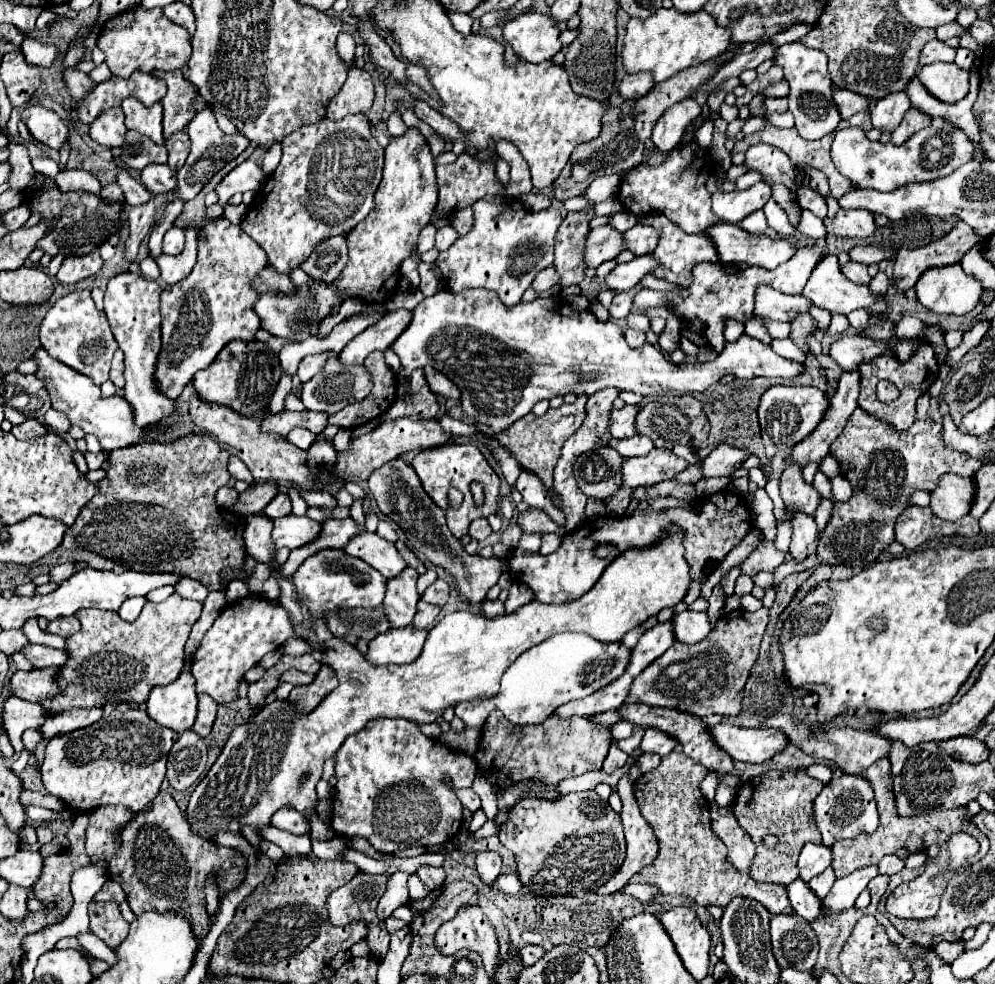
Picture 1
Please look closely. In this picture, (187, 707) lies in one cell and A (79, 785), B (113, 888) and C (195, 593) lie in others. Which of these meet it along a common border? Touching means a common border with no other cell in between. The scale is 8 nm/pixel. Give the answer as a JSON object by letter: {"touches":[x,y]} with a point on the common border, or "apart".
{"A":{"touches":[159,723]},"B":"apart","C":"apart"}

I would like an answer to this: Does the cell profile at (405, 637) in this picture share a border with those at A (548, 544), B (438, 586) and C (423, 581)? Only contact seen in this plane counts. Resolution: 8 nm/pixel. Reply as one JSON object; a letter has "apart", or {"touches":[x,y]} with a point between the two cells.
{"A":"apart","B":"apart","C":"apart"}

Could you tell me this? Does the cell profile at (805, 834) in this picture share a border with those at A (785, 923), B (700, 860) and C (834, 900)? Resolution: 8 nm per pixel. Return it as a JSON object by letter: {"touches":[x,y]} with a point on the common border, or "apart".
{"A":"apart","B":{"touches":[765,882]},"C":"apart"}

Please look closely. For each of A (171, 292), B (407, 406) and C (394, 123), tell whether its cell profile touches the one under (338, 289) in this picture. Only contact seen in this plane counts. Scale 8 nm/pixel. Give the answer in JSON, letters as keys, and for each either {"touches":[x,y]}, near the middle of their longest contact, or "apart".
{"A":{"touches":[255,311]},"B":"apart","C":{"touches":[401,135]}}

